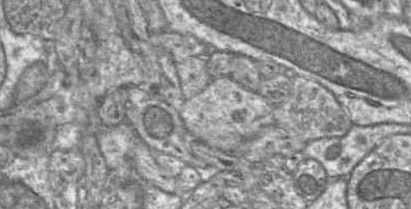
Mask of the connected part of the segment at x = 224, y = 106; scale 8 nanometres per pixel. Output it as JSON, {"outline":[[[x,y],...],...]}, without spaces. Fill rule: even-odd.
{"outline":[[[229,76],[214,78],[180,110],[186,130],[194,139],[223,152],[232,152],[244,139],[265,126],[274,125],[274,105],[257,92],[242,87]]]}

